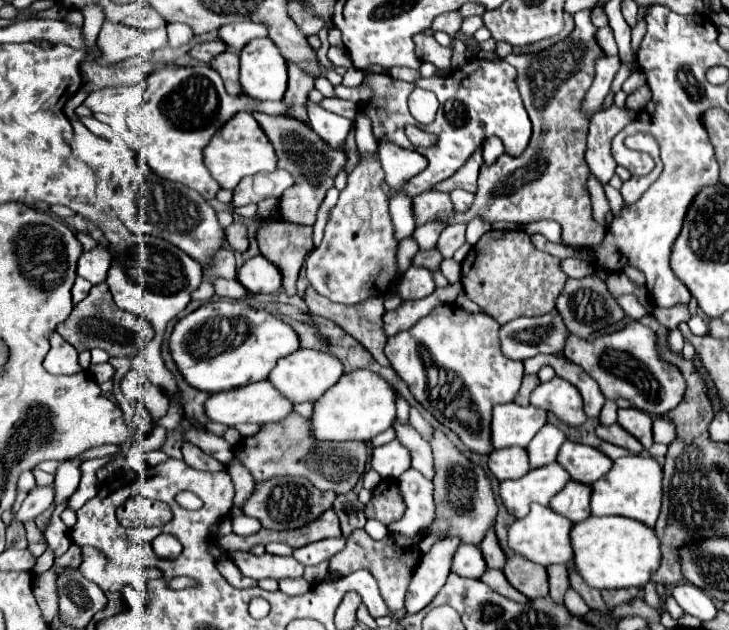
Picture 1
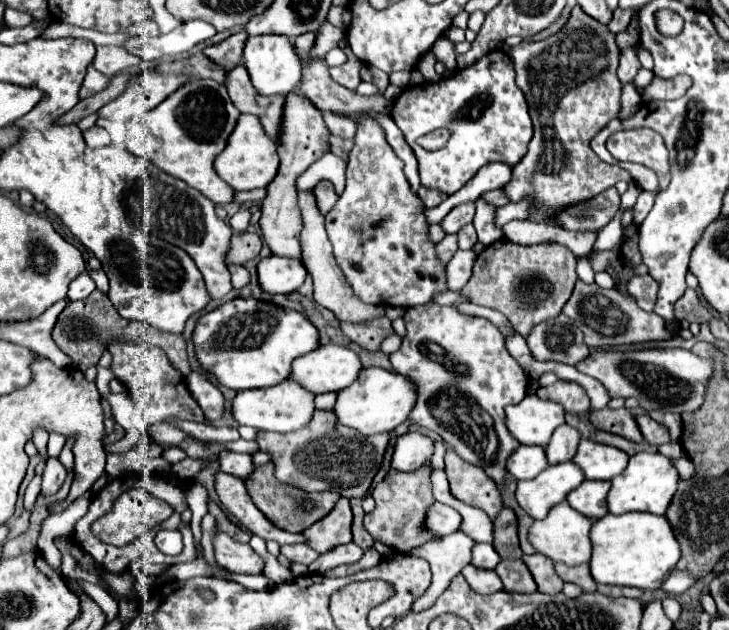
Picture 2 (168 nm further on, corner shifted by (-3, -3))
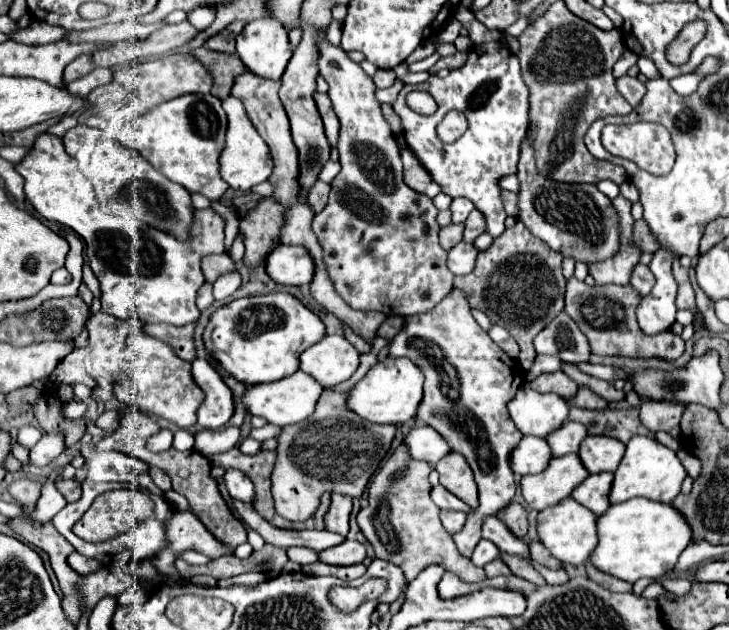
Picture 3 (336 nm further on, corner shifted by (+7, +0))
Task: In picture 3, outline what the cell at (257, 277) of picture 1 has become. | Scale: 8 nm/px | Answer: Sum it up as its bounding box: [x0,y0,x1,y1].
[265,245,313,285]

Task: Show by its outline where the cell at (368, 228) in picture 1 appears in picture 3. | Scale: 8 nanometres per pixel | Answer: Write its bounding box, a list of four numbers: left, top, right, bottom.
[313,39,453,315]

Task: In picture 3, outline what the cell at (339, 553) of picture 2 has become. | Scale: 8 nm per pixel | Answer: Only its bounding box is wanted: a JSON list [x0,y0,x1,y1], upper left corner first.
[319,539,367,565]

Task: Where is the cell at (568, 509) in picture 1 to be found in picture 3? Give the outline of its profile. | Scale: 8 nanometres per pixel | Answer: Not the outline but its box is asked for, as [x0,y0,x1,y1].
[571,473,613,515]

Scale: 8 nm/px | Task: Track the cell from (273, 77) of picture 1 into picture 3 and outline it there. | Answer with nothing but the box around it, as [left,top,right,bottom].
[237,17,291,81]

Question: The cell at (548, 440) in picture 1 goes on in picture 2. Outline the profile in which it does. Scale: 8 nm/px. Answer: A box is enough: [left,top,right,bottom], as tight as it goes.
[545,424,581,464]

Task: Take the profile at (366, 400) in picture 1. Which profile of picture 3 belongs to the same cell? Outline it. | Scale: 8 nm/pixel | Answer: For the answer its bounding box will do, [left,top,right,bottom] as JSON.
[347,359,423,425]

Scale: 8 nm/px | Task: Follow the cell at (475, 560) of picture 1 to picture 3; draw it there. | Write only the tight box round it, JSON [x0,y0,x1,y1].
[471,539,499,567]

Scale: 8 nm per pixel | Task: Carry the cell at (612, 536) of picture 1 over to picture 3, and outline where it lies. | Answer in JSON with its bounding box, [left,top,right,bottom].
[589,497,691,583]

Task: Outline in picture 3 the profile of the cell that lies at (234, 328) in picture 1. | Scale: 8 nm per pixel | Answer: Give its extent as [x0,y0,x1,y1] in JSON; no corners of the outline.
[203,293,325,385]

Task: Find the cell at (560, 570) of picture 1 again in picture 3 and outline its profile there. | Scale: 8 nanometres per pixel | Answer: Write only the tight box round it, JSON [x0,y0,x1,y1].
[501,553,545,587]

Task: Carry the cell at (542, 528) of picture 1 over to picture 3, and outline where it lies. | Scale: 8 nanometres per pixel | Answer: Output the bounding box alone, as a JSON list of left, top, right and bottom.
[537,497,597,565]

